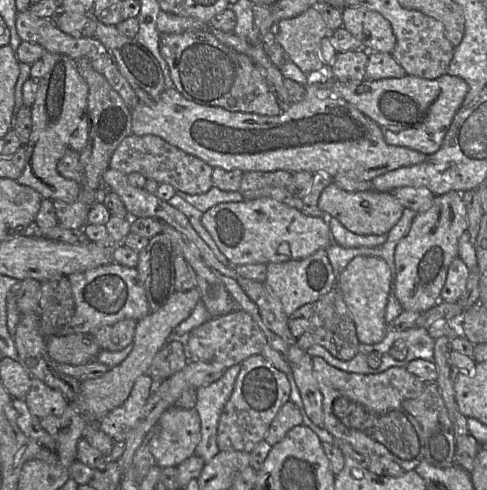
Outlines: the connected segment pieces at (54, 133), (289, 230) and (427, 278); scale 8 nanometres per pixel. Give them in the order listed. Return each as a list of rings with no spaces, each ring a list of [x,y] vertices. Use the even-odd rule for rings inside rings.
[[[21,41],[15,55],[19,62],[29,65],[38,60],[43,62],[40,87],[31,107],[31,134],[24,146],[26,165],[16,181],[33,188],[43,199],[53,203],[55,200],[73,203],[79,198],[81,185],[61,176],[57,171],[57,163],[67,150],[81,152],[88,141],[88,85],[77,69],[76,60],[67,55],[48,52],[41,45],[26,41]]]
[[[269,197],[220,203],[204,212],[201,222],[234,266],[301,260],[333,243],[324,217],[306,215]]]
[[[449,191],[435,196],[429,209],[416,214],[410,230],[395,249],[395,296],[403,310],[425,312],[440,301],[448,268],[458,255],[458,242],[468,228],[462,193]]]

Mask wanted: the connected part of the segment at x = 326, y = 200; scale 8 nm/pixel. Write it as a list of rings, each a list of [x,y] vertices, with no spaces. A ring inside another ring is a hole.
[[[336,183],[328,185],[321,193],[318,207],[323,214],[338,219],[347,229],[358,235],[388,233],[401,218],[405,207],[390,192],[376,190],[349,192]]]

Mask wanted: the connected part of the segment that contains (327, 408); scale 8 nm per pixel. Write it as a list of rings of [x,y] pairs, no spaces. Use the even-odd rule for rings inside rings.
[[[312,357],[313,370],[323,395],[324,428],[336,441],[348,442],[356,451],[369,456],[384,456],[399,464],[404,471],[414,470],[425,458],[425,436],[418,420],[402,406],[405,399],[418,399],[425,382],[405,367],[393,366],[379,373],[353,373],[338,369],[323,358]]]

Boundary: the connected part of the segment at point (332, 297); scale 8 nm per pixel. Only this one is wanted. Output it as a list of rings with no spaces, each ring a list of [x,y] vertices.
[[[336,286],[317,301],[305,304],[292,313],[288,318],[288,327],[303,350],[319,344],[341,360],[352,359],[358,353],[360,342],[356,326]]]

